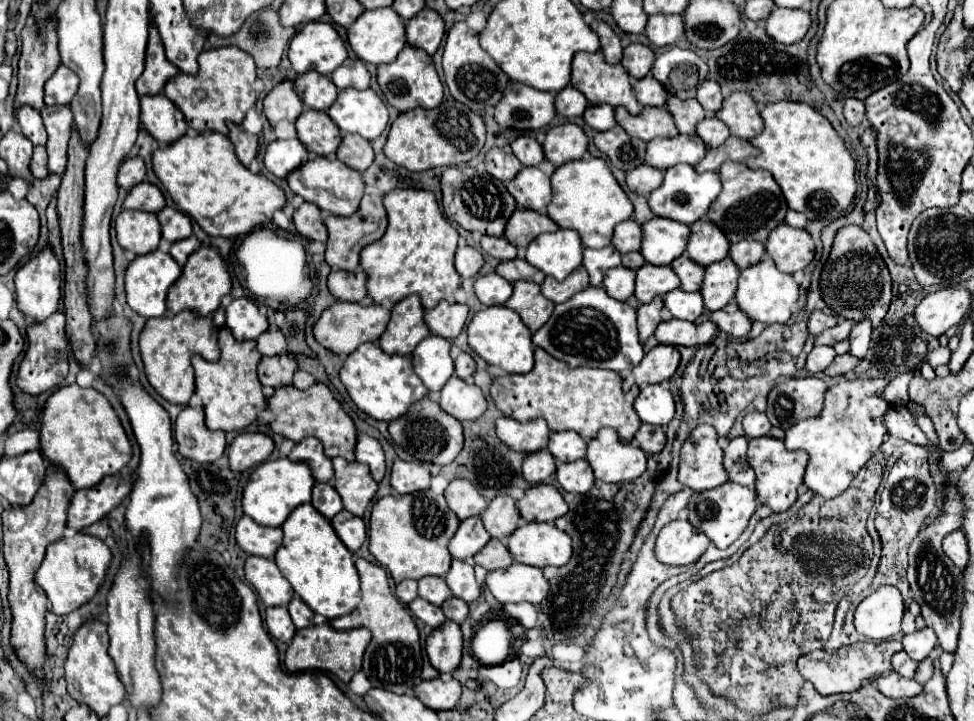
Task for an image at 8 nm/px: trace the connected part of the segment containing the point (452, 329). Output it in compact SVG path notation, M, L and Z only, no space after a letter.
M440 301L434 309L426 311L424 321L432 333L446 339L456 339L466 323L466 317L468 317L468 305Z

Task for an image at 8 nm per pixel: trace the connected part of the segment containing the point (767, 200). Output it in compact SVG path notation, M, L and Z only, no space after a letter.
M724 163L720 167L722 177L722 193L716 197L716 203L712 203L710 221L714 221L730 239L730 243L738 243L744 239L754 239L764 243L774 227L778 227L784 221L784 215L788 211L786 199L774 181L774 177L764 169L748 169L744 163Z

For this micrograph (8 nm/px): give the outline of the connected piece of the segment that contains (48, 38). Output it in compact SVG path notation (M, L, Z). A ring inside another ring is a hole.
M30 15L22 31L22 53L20 53L20 63L18 63L18 93L14 97L14 113L18 113L18 109L26 105L32 109L44 107L44 99L42 99L44 85L56 73L58 65L60 65L60 55L58 55L58 37L56 37L54 23L48 23L42 29L42 35L38 35L34 15Z

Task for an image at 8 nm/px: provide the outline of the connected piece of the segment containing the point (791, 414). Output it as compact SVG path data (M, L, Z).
M814 375L782 379L768 393L766 415L774 427L790 429L798 421L820 415L826 391L828 385Z

